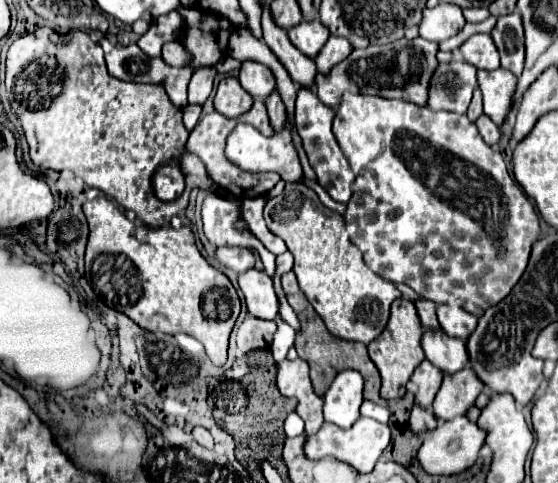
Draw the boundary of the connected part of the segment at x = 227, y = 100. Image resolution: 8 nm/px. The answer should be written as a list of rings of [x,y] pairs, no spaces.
[[[228,75],[218,83],[214,95],[214,107],[218,113],[226,117],[238,117],[252,107],[252,95],[244,91],[244,87],[236,77]]]

